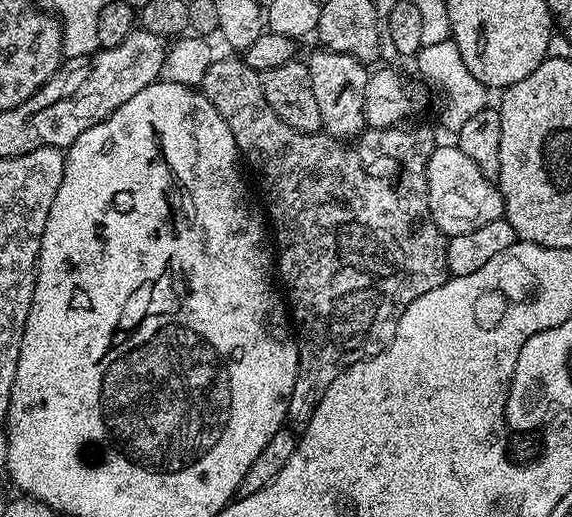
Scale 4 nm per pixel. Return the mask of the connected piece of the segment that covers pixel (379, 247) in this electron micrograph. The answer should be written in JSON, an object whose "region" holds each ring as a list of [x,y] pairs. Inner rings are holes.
{"region":[[[225,57],[222,61],[221,58],[213,60],[211,67],[207,67],[207,75],[203,75],[199,89],[215,107],[215,111],[219,111],[219,115],[223,115],[227,127],[231,127],[231,135],[235,135],[238,154],[243,158],[244,164],[248,168],[250,165],[257,172],[257,177],[261,180],[261,189],[265,192],[266,202],[264,201],[264,204],[267,206],[267,217],[271,222],[271,233],[275,241],[277,237],[275,269],[283,282],[283,293],[287,298],[287,308],[291,314],[291,325],[295,330],[297,347],[301,351],[299,367],[297,368],[297,382],[293,388],[293,398],[291,398],[287,407],[287,421],[290,426],[297,424],[297,426],[300,426],[311,419],[317,402],[325,394],[325,388],[341,374],[343,365],[340,361],[344,359],[345,352],[348,349],[355,348],[356,345],[363,344],[368,339],[369,332],[380,321],[390,320],[389,322],[392,322],[401,316],[401,313],[416,297],[431,291],[436,285],[446,280],[445,247],[447,237],[446,234],[442,233],[440,227],[433,222],[433,217],[429,213],[427,175],[421,177],[421,165],[417,165],[417,161],[413,161],[413,157],[401,157],[401,161],[409,161],[409,165],[393,165],[393,157],[361,157],[361,153],[354,149],[352,144],[331,137],[324,131],[319,133],[300,133],[295,131],[287,123],[283,123],[283,119],[279,119],[279,115],[275,115],[275,111],[271,111],[271,107],[265,102],[264,95],[261,94],[258,70],[252,69],[250,65],[246,65],[244,60],[241,59],[232,61],[231,58]],[[369,173],[373,177],[377,177],[377,181],[381,181],[381,177],[389,177],[389,181],[397,181],[397,189],[389,189],[389,193],[369,193],[369,189],[365,189],[365,185],[369,185]]]}

